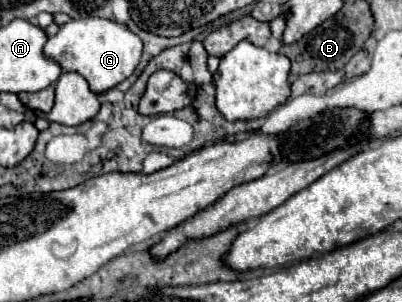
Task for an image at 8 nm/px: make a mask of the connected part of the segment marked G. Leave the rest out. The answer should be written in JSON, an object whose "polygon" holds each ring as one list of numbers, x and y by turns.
{"polygon":[[88,16,62,24,58,34,44,44,44,56,56,60,62,72,78,72,94,94,102,94,134,72,142,56,142,42,124,24]]}

